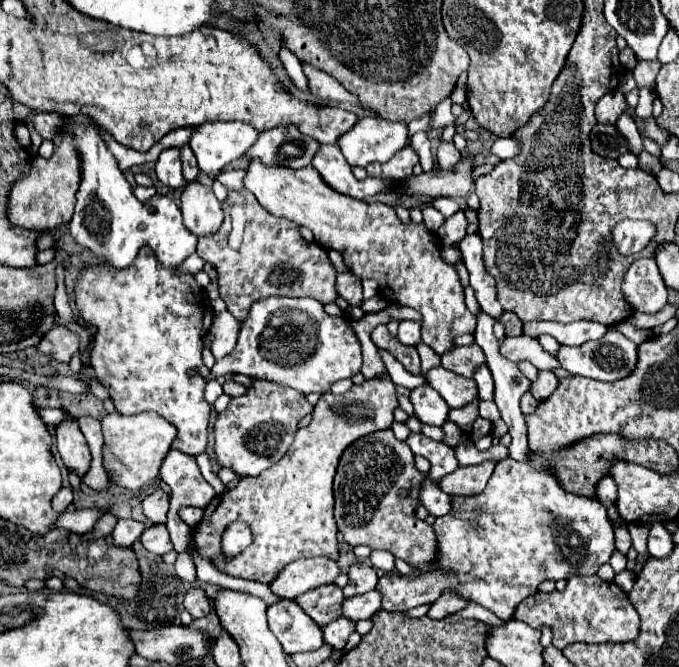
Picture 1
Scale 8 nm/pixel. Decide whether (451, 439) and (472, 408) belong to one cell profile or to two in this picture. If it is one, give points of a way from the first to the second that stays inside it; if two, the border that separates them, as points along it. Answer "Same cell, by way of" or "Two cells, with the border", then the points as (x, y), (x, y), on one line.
Two cells, with the border (447, 420), (452, 421), (452, 423), (456, 423), (456, 425), (458, 425), (458, 427), (462, 429), (466, 436)

